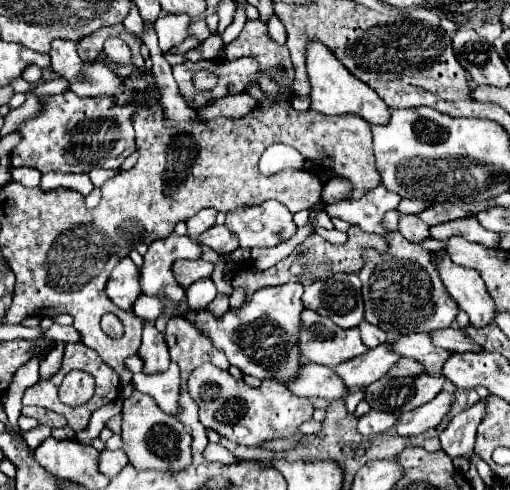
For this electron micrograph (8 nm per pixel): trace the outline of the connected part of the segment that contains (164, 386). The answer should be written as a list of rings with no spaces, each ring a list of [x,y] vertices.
[[[171,363],[163,373],[137,373],[133,383],[141,393],[151,395],[165,413],[177,415],[175,409],[179,399],[179,367],[175,363]]]

